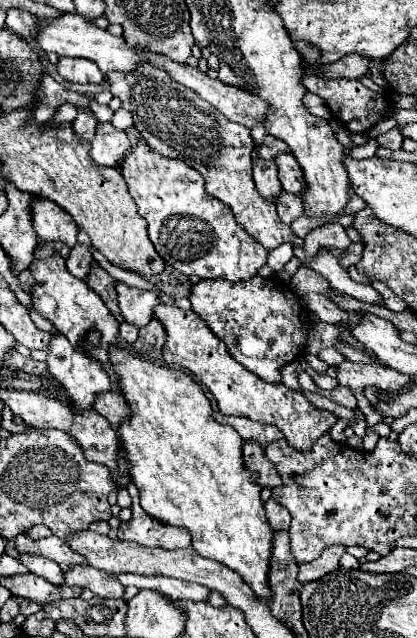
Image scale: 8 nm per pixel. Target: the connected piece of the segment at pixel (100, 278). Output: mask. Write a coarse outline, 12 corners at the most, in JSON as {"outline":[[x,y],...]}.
{"outline":[[99,263],[91,265],[85,281],[101,295],[115,317],[117,307],[115,279]]}

